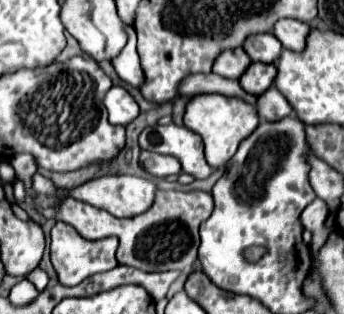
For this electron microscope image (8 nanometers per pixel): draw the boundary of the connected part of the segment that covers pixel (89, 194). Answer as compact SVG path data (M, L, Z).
M34 174L34 190L38 194L46 194L46 196L54 196L58 200L62 198L76 198L88 204L94 204L96 208L102 208L106 212L110 212L116 218L132 218L138 216L142 212L146 212L150 208L150 204L154 202L154 194L156 194L156 186L146 180L146 178L138 178L138 176L102 176L96 180L90 180L86 184L80 184L72 190L60 190L52 184L52 180L44 178L42 174Z

